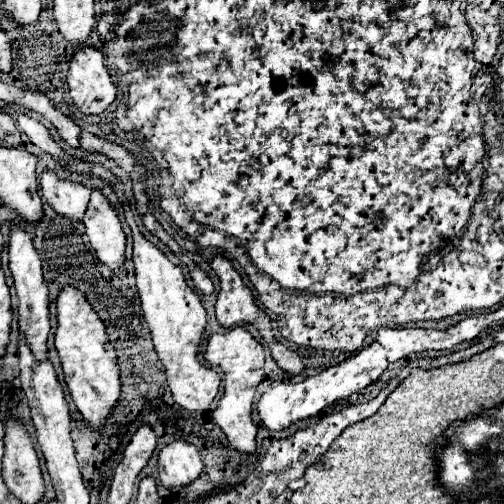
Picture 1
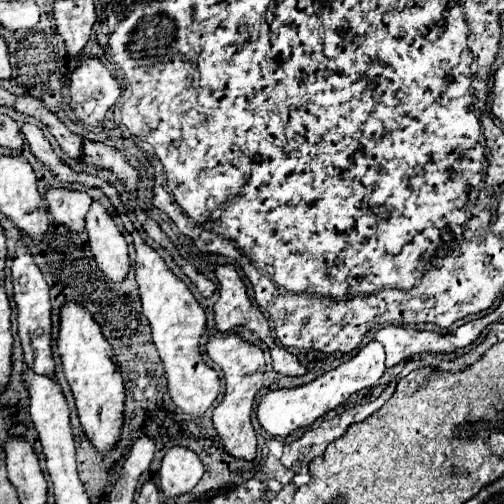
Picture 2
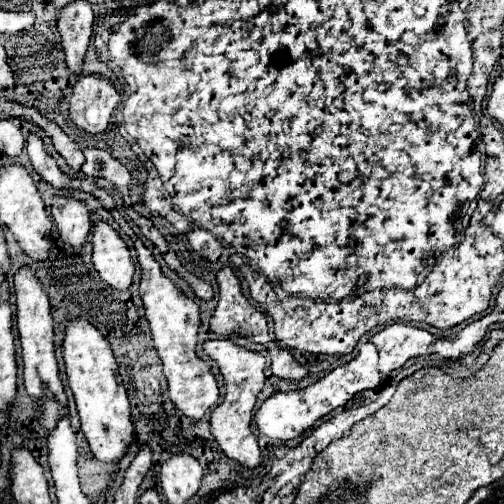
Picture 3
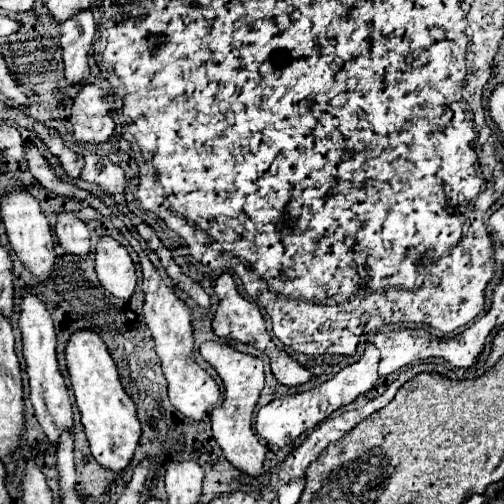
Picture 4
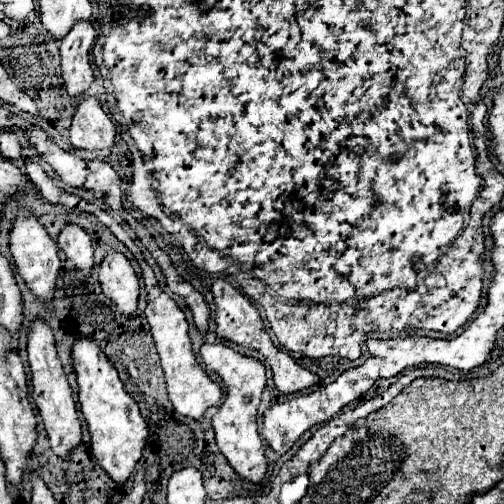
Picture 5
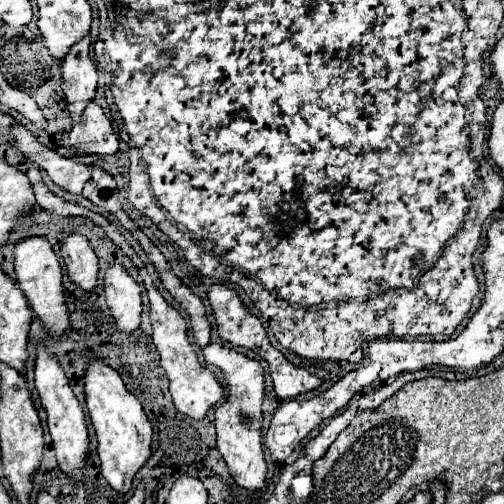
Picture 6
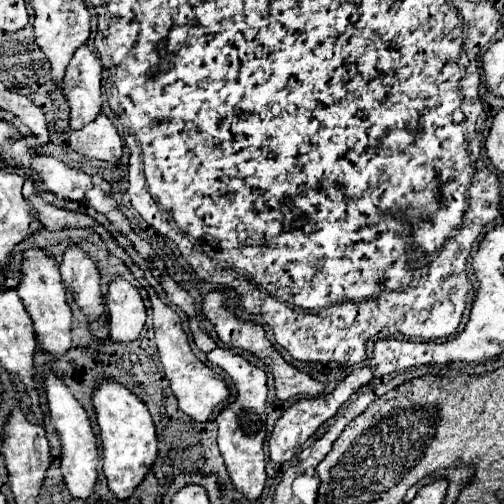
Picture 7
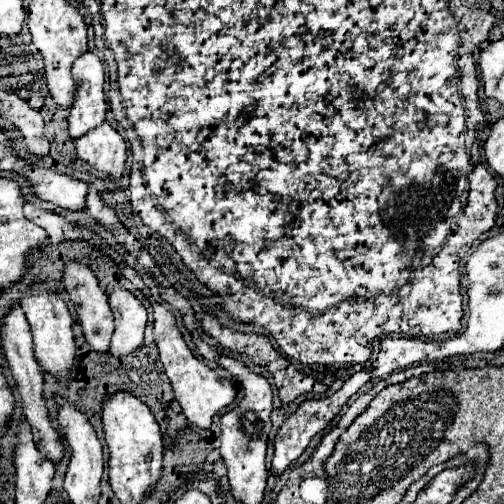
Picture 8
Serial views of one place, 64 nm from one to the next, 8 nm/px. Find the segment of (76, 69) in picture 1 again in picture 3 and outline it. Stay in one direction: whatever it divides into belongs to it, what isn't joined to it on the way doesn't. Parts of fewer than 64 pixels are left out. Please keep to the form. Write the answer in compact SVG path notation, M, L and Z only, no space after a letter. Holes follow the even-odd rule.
M80 74L70 100L70 118L80 130L102 132L108 126L110 114L120 104L120 94L112 80L102 74Z

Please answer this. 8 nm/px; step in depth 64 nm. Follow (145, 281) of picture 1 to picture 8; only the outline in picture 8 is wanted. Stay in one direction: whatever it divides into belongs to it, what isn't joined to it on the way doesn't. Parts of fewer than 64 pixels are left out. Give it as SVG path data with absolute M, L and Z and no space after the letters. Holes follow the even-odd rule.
M154 304L154 338L156 338L156 346L160 350L160 360L164 364L166 376L170 378L174 396L176 396L178 404L182 406L184 416L192 424L208 428L212 424L212 416L234 400L234 396L236 396L234 386L228 380L220 378L212 368L208 368L204 362L200 362L192 354L182 332L176 326L174 314L170 314L162 304Z

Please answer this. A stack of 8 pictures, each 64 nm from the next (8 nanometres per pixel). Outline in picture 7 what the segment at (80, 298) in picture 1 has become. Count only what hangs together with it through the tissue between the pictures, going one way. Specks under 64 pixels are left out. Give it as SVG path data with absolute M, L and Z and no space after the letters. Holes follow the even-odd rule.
M114 378L96 380L96 388L92 394L92 406L96 412L96 422L100 428L102 440L102 470L108 480L108 488L120 498L126 500L134 488L142 482L148 468L158 456L156 446L156 428L148 408L138 400L128 388L124 388Z

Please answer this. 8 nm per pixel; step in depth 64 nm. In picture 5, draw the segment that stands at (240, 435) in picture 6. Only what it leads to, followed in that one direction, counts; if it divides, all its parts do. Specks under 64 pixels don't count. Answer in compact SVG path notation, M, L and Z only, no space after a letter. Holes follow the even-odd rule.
M202 344L200 348L202 362L206 368L214 370L224 386L226 386L226 400L218 408L218 412L212 418L212 426L216 432L216 444L220 452L226 456L228 464L246 480L258 484L264 474L266 474L266 456L264 456L264 444L258 434L258 424L256 424L256 410L260 404L260 396L266 384L264 376L264 364L256 358L238 354L226 344Z

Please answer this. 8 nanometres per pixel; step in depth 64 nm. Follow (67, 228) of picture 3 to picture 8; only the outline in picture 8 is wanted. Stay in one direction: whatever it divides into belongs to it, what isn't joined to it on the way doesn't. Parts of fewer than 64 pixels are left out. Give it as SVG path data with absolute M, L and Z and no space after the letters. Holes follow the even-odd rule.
M70 260L64 268L62 282L66 284L66 292L70 294L70 300L76 306L76 312L78 312L78 318L82 324L82 332L84 332L84 338L88 340L90 348L96 352L106 352L110 346L112 332L114 332L114 318L112 318L112 310L108 306L108 296L102 292L94 270L80 264L78 260Z

